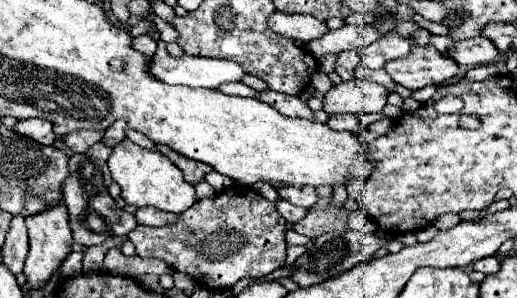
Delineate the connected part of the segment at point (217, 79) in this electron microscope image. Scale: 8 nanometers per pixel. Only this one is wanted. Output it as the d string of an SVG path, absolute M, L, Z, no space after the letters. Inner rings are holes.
M164 41L160 43L158 51L154 53L154 61L150 65L150 73L154 77L158 77L160 81L168 83L168 85L186 85L186 87L206 87L206 89L218 89L220 85L224 83L236 83L236 81L242 81L244 75L248 75L244 71L244 67L240 63L234 63L232 59L206 59L206 57L172 57L168 55L166 47L164 47Z

